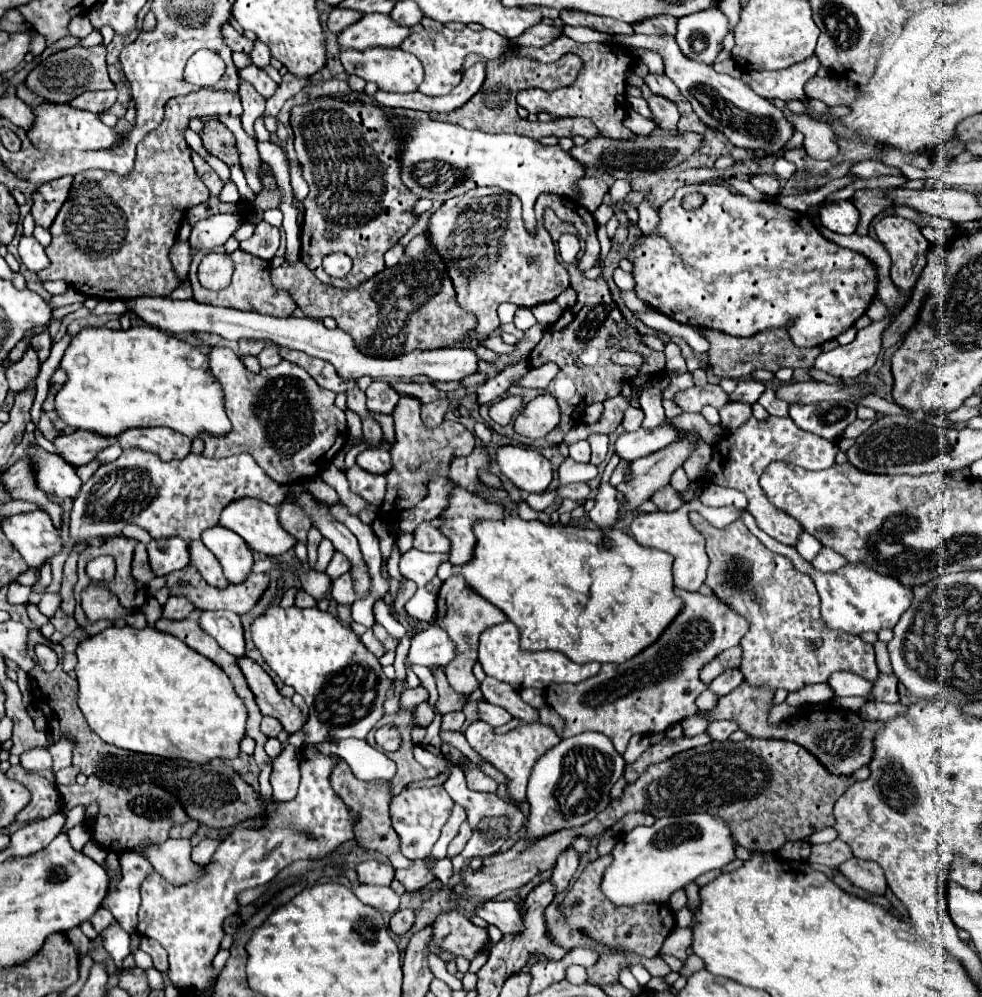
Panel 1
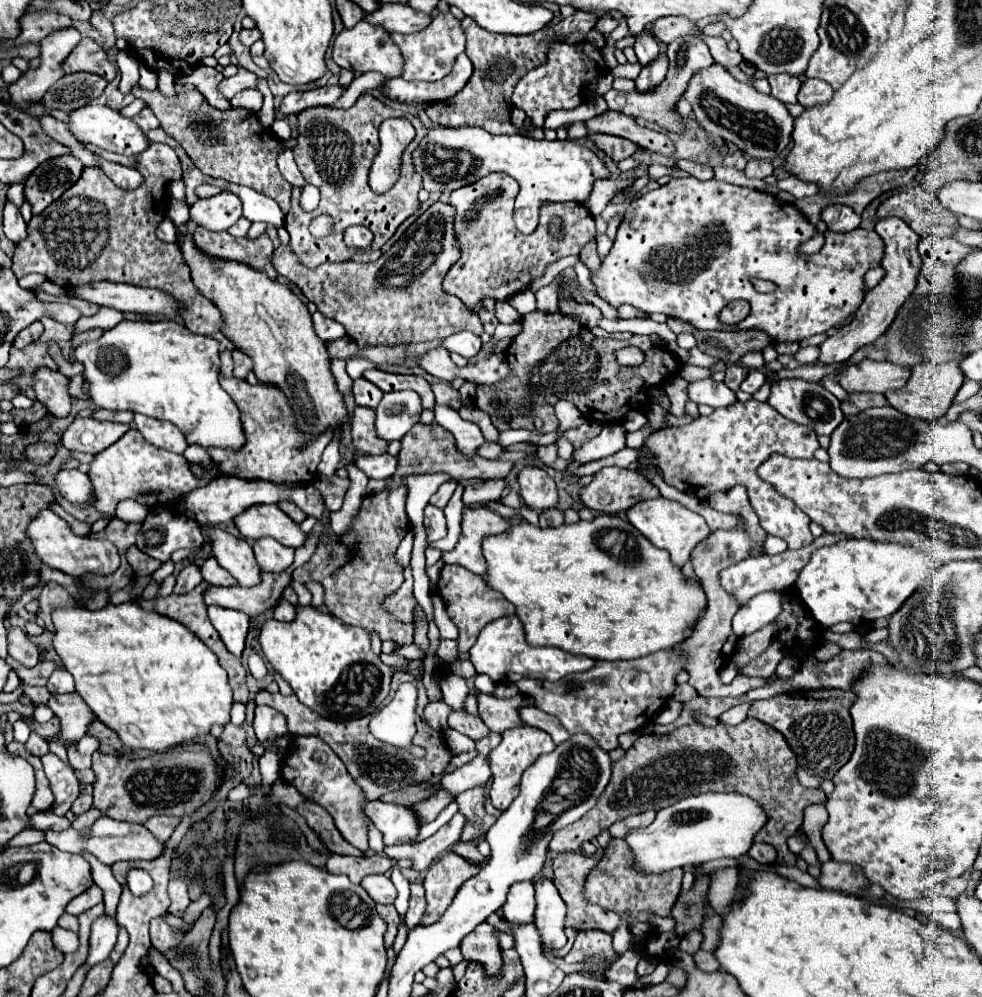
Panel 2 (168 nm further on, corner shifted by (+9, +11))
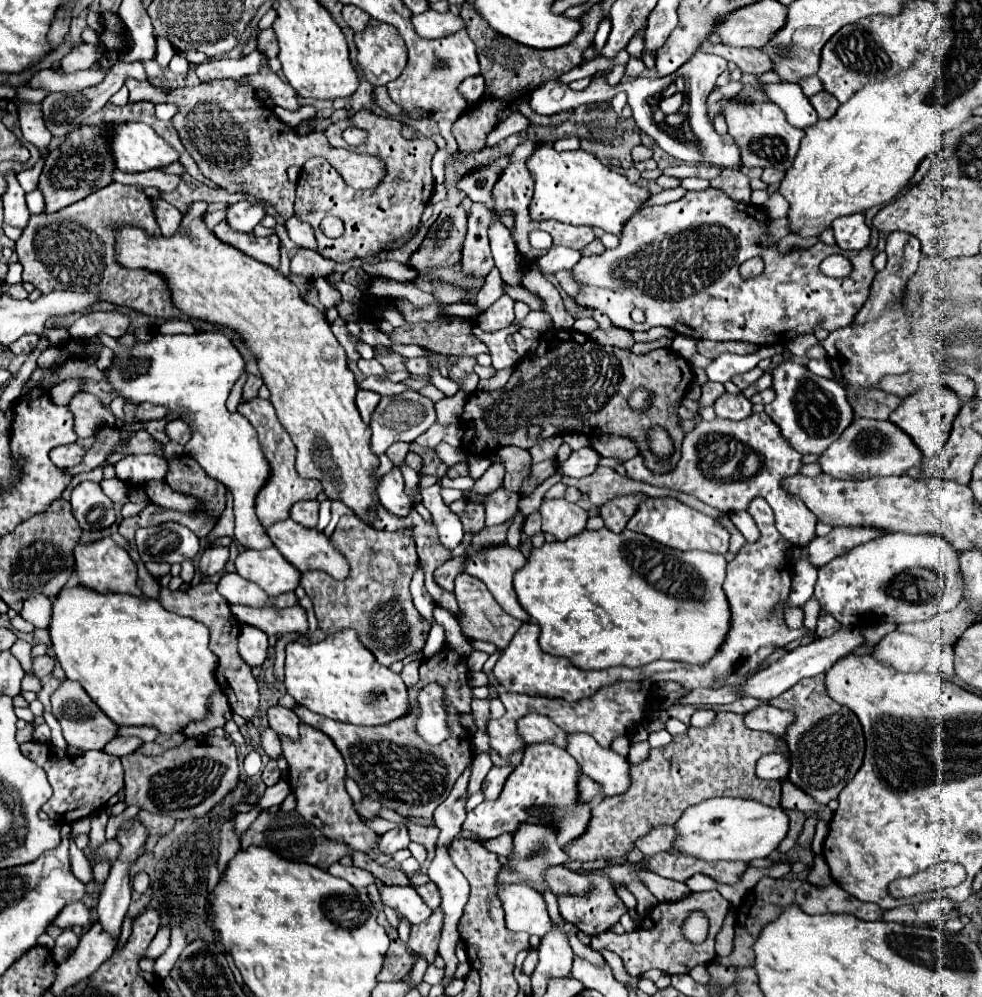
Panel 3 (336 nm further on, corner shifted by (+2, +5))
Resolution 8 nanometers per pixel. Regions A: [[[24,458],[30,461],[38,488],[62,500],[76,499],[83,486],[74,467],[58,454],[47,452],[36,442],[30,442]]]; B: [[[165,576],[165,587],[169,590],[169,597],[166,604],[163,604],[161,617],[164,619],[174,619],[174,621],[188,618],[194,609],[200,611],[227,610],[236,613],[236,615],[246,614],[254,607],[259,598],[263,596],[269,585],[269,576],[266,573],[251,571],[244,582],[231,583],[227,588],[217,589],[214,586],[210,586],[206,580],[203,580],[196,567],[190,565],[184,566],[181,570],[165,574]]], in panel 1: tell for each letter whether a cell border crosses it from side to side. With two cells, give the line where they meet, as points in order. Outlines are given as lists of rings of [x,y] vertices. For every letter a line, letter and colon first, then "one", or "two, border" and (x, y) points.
A: one
B: two, border (169, 596), (185, 597), (195, 608)

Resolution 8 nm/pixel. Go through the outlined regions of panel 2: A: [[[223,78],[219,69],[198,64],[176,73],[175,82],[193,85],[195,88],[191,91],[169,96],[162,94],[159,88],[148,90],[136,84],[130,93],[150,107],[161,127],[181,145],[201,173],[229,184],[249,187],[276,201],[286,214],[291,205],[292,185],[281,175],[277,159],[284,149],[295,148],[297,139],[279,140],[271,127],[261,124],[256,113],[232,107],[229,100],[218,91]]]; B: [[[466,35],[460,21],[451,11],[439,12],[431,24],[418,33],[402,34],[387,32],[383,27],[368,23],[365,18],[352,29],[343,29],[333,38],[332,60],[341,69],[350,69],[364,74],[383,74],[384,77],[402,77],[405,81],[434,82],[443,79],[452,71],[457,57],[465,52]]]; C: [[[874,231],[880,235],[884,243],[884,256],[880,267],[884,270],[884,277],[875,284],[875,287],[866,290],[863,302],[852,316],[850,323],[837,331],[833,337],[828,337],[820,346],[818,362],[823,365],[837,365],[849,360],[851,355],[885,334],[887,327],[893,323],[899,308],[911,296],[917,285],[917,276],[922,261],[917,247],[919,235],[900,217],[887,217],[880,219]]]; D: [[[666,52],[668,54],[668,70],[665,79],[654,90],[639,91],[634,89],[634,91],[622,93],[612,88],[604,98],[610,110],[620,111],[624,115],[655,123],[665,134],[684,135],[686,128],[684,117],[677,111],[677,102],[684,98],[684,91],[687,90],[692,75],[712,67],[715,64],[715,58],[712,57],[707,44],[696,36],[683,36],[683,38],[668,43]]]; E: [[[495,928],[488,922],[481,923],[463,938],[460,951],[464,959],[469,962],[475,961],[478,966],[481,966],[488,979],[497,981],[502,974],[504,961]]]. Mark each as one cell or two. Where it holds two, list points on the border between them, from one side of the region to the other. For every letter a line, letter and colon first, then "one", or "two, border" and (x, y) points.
A: two, border (195, 88), (212, 106), (217, 108), (231, 107)
B: two, border (390, 34), (389, 36), (398, 46), (403, 60), (400, 76)
C: one
D: one
E: one

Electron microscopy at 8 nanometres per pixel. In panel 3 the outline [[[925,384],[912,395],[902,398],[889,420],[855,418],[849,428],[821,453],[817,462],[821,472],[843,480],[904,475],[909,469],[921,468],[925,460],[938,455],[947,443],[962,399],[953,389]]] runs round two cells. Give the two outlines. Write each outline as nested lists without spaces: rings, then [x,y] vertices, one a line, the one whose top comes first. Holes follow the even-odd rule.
[[[926,382],[925,384],[920,386],[920,389],[912,395],[902,398],[900,405],[890,414],[889,420],[910,435],[912,441],[920,448],[925,460],[927,460],[938,455],[942,451],[943,445],[946,445],[947,438],[951,433],[951,426],[953,426],[961,408],[962,399],[953,389],[930,385]]]
[[[855,418],[849,428],[824,451],[818,460],[821,472],[843,480],[904,475],[913,467],[925,464],[924,454],[910,435],[890,420]]]

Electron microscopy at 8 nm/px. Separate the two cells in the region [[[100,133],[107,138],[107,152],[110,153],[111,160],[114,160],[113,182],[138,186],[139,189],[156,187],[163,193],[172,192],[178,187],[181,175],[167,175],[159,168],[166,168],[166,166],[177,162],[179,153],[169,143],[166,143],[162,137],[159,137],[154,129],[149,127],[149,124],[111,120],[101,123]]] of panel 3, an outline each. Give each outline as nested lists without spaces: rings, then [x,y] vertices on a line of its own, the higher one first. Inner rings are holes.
[[[111,120],[101,123],[100,133],[107,138],[107,152],[114,160],[115,168],[127,173],[159,170],[178,161],[179,153],[176,149],[159,137],[147,123]]]
[[[114,168],[112,180],[119,184],[138,186],[139,189],[156,187],[161,192],[166,193],[172,192],[178,187],[181,175],[167,175],[160,170],[127,173],[118,168]]]

